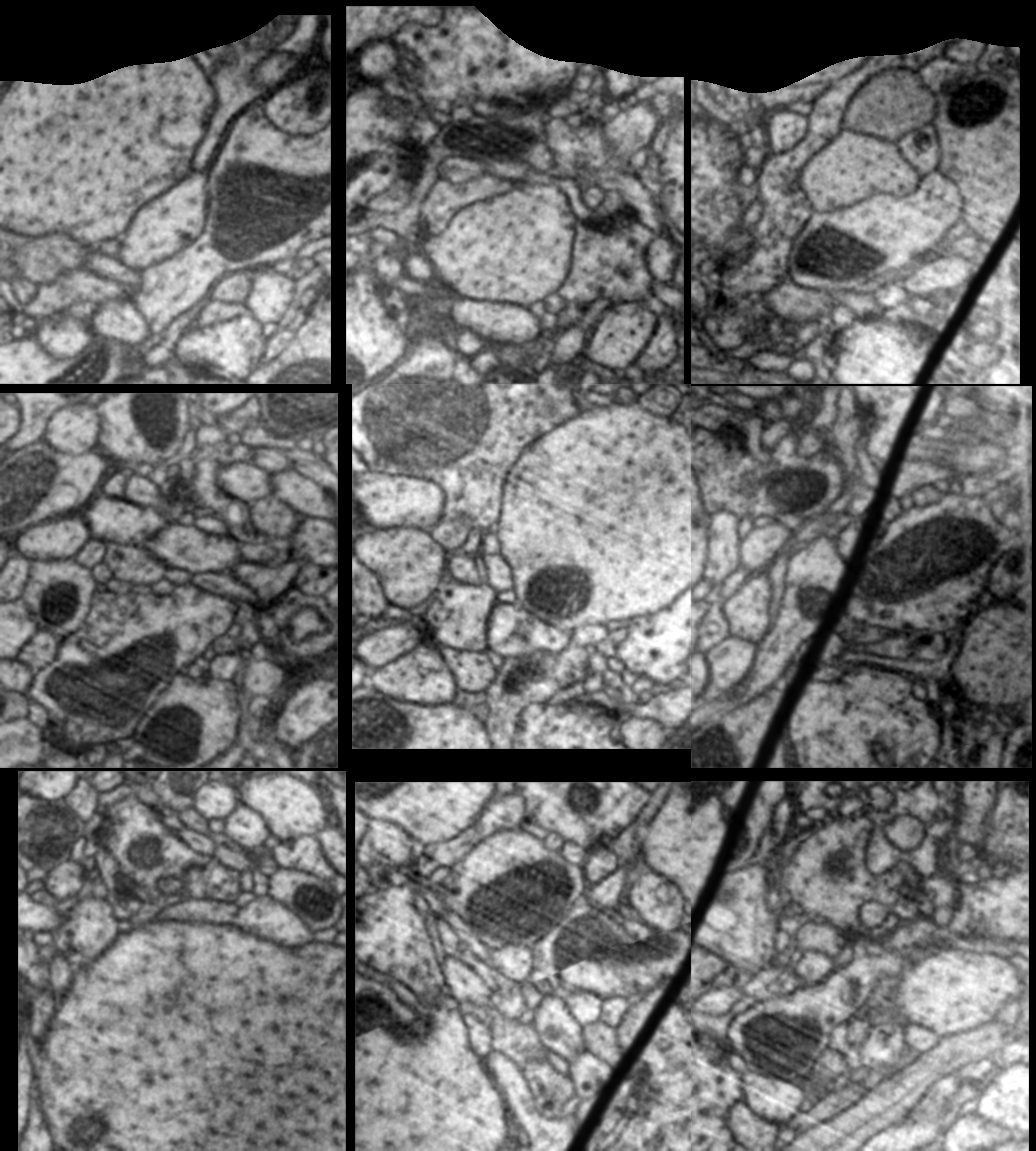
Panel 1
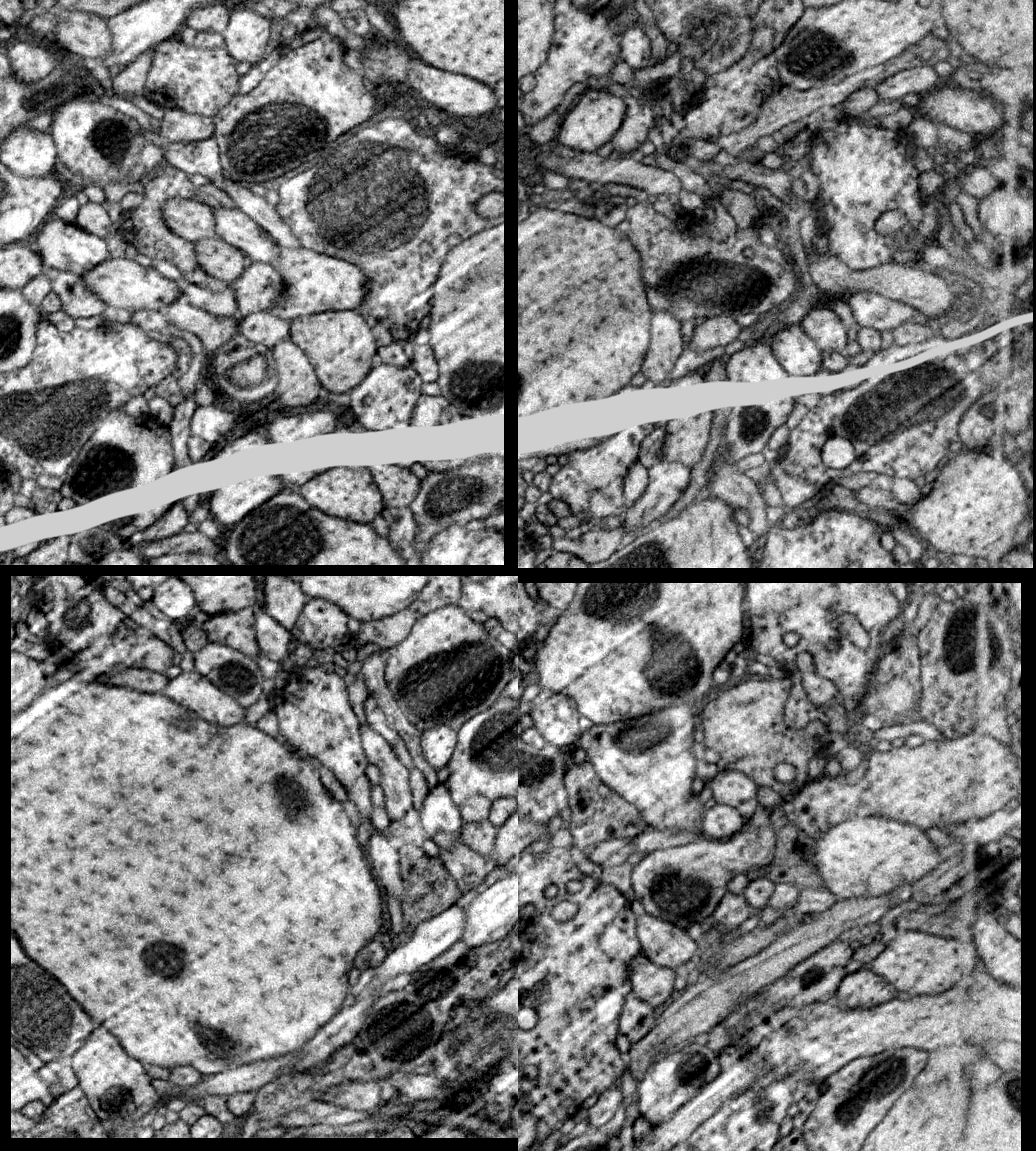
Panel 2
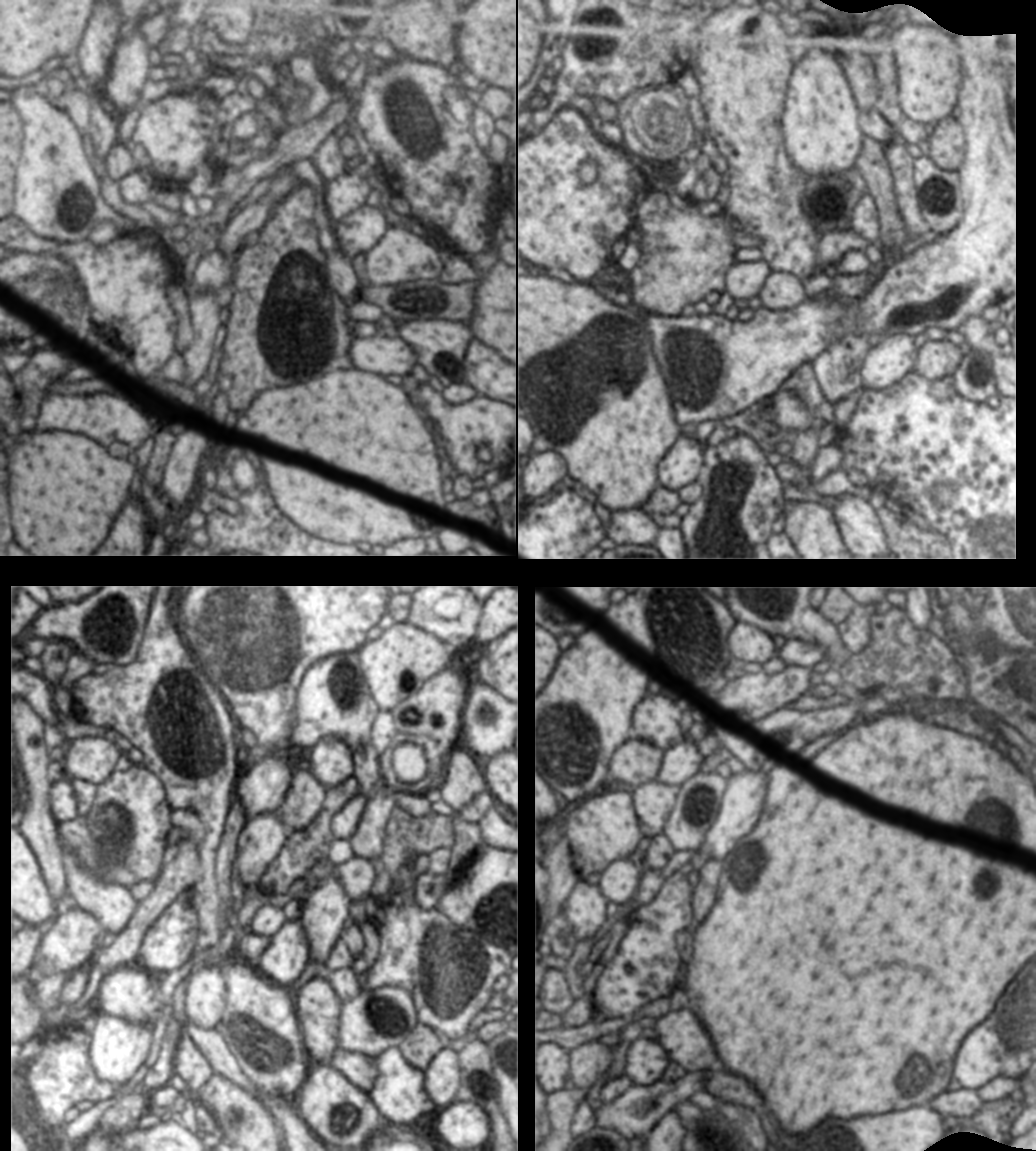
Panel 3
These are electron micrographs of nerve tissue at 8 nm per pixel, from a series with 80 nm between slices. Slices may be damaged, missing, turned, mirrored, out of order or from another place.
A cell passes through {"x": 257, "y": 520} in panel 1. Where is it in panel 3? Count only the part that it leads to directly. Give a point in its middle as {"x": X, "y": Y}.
{"x": 304, "y": 799}

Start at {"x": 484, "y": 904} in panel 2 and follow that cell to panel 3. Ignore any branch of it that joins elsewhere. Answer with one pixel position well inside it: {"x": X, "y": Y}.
{"x": 865, "y": 536}

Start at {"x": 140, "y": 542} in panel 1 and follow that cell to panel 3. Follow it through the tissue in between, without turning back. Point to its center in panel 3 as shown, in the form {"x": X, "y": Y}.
{"x": 286, "y": 956}

